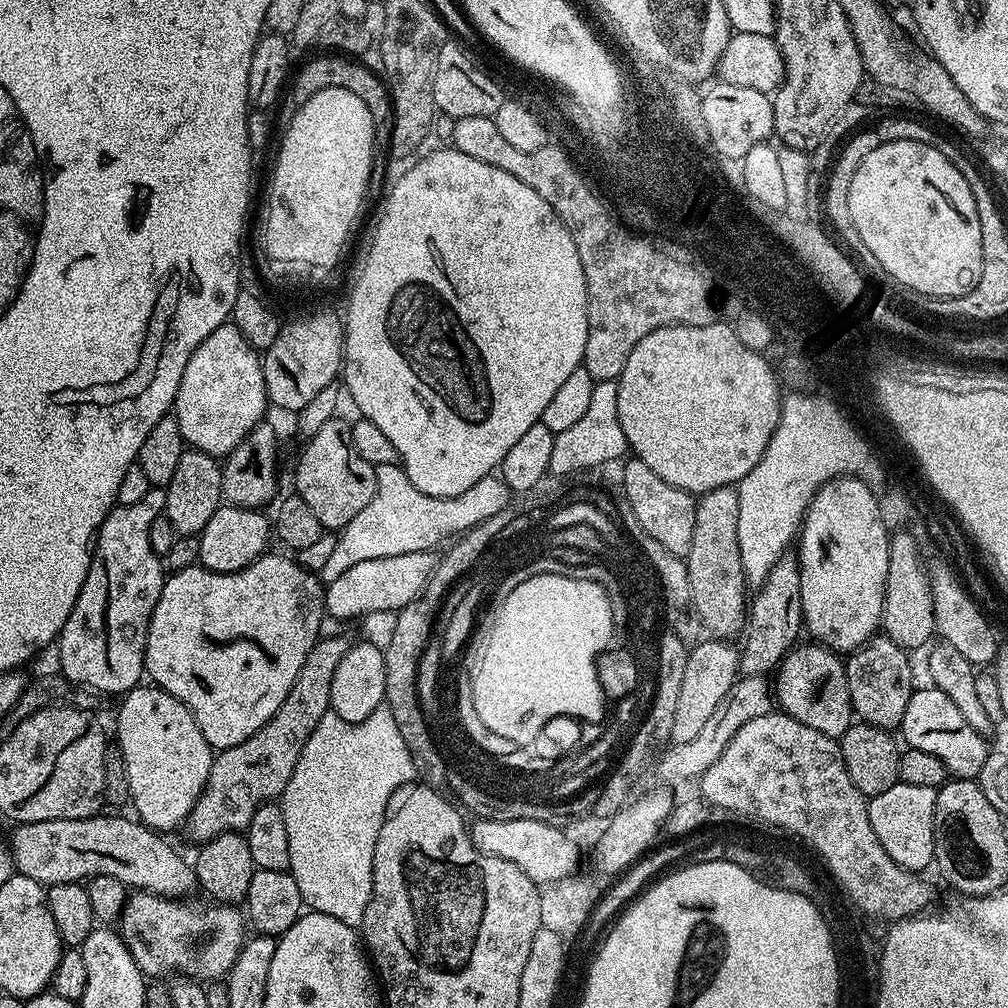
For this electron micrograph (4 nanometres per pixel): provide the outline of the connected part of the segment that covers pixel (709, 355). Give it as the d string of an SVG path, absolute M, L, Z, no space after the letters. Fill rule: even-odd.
M723 322L707 324L706 326L668 324L664 328L646 334L646 338L642 338L642 342L638 342L638 346L634 346L634 350L630 350L630 358L626 358L626 366L622 370L620 379L616 381L618 422L622 424L622 434L626 438L628 448L632 452L631 455L635 459L646 462L646 466L650 466L650 470L654 470L654 474L658 474L658 478L662 478L662 482L680 488L684 492L703 494L715 488L739 485L740 480L746 478L746 474L750 474L750 470L754 470L754 466L758 466L758 462L780 421L782 391L780 392L779 386L781 387L781 385L778 383L778 376L774 368L771 368L763 360L764 358L761 353L744 346L739 341L735 327L728 326L727 328Z

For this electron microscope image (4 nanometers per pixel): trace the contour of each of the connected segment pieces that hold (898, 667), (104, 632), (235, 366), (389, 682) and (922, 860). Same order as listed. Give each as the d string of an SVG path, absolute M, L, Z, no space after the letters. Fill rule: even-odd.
M883 634L871 636L847 657L844 673L852 699L852 711L865 724L896 730L904 723L906 706L914 691L909 653Z
M149 487L146 498L134 502L134 506L116 504L102 522L100 531L96 533L86 582L78 594L78 602L74 602L74 610L70 610L70 618L66 618L66 626L62 626L58 637L59 671L73 684L105 694L127 694L141 683L145 675L144 651L150 618L154 614L154 606L158 606L158 598L162 594L166 579L162 557L150 546L150 526L153 520L164 515L165 506L165 489Z
M229 322L218 326L218 330L214 330L214 334L210 334L210 338L194 350L190 362L186 362L186 374L182 374L182 382L178 386L174 415L185 445L217 458L227 457L242 443L246 434L250 434L250 430L265 419L264 411L269 411L269 408L261 353L246 342L235 324Z
M456 547L447 549L437 559L436 569L428 579L428 584L420 593L418 599L410 602L405 608L401 608L395 613L392 624L392 633L388 636L388 644L383 645L384 661L386 662L386 690L384 691L384 704L394 714L394 722L398 726L398 731L406 742L410 750L410 758L414 766L426 766L432 764L438 757L436 744L429 731L429 724L424 718L423 711L419 704L419 692L416 689L416 679L418 678L420 660L426 655L424 647L428 644L428 639L434 635L434 625L437 623L438 613L442 607L442 601L449 595L450 589L460 580L465 573L469 573L472 564L479 558L479 554L472 554L470 558L460 552L456 554Z
M898 782L890 786L890 790L882 790L882 794L868 800L870 826L874 826L874 834L878 842L898 862L898 866L909 868L919 873L933 863L934 860L934 802L937 789L930 786L910 786Z

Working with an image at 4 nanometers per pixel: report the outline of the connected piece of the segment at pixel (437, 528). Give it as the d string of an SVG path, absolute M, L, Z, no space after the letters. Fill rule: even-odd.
M400 464L378 466L375 469L376 493L374 498L370 498L370 503L348 525L339 529L334 551L330 554L322 573L325 581L329 582L338 578L340 574L349 570L350 566L355 566L358 562L366 562L370 558L386 558L394 554L410 554L435 549L435 544L442 543L447 536L454 535L455 537L457 534L468 532L474 526L486 522L486 518L494 518L494 514L498 514L510 504L509 489L505 488L503 480L496 474L474 482L470 490L462 490L462 494L457 496L431 496L422 494L422 490L418 490L418 486L410 482L410 478Z

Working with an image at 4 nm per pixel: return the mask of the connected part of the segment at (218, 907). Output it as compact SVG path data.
M139 890L133 891L131 895L125 899L124 908L120 911L120 918L118 921L118 931L120 937L124 939L124 944L128 947L128 953L134 958L134 962L140 967L141 972L143 972L145 977L148 978L172 978L179 974L181 977L189 980L211 982L219 981L221 978L227 977L229 970L232 969L234 962L238 958L238 954L244 949L244 941L246 939L246 933L244 933L244 928L246 929L245 913L235 904L222 904L219 902L204 902L208 904L184 903L188 902L170 896L156 896L153 892L142 892Z

